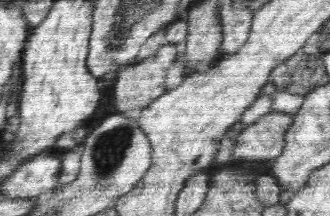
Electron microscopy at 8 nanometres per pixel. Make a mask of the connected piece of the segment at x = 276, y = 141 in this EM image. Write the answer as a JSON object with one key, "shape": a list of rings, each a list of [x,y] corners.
{"shape":[[[272,110],[259,122],[244,126],[232,147],[232,158],[247,163],[277,159],[285,149],[285,134],[293,120],[293,115]]]}

